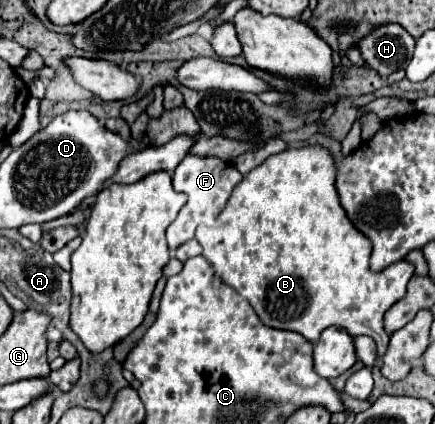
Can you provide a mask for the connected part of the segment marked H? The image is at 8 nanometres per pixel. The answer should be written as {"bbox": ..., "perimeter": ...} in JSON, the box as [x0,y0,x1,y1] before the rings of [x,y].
{"bbox":[360,26,414,78],"perimeter":[[[378,26],[372,34],[360,40],[362,58],[382,78],[388,78],[396,70],[406,70],[414,54],[414,38],[402,26]]]}

